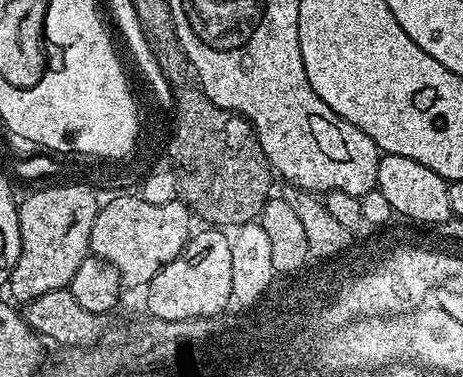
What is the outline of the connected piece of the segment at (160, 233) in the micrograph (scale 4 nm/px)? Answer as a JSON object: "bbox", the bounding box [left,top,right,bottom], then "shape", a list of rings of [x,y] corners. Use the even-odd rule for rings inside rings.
{"bbox":[90,195,192,287],"shape":[[[114,195],[110,202],[103,204],[96,215],[96,223],[92,223],[92,239],[90,240],[90,253],[95,257],[110,261],[118,268],[118,274],[122,277],[127,286],[138,285],[144,287],[180,251],[186,246],[187,241],[192,236],[190,221],[192,214],[181,200],[172,203],[148,203],[142,196],[120,197],[124,195]]]}

